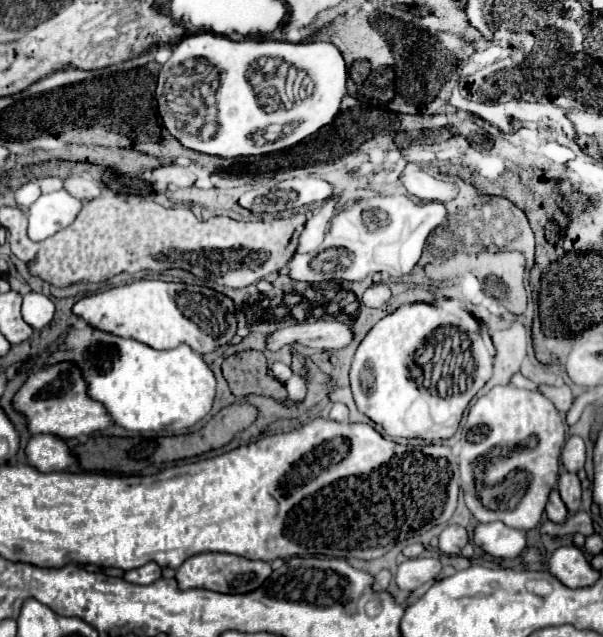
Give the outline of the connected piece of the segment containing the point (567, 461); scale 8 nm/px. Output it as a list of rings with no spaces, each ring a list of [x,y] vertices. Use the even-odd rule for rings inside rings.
[[[571,436],[561,454],[561,462],[567,472],[579,472],[585,466],[585,442],[579,436]]]

